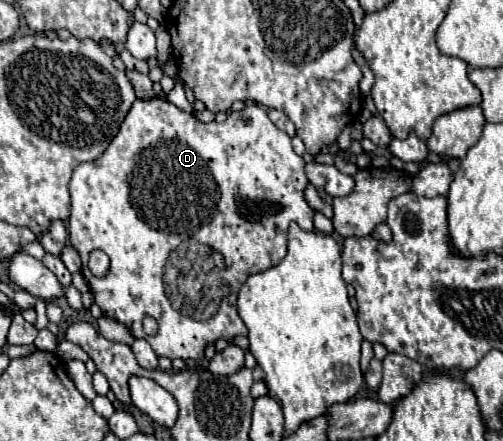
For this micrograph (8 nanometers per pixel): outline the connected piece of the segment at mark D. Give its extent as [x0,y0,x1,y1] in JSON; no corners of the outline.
[68,98,314,360]

